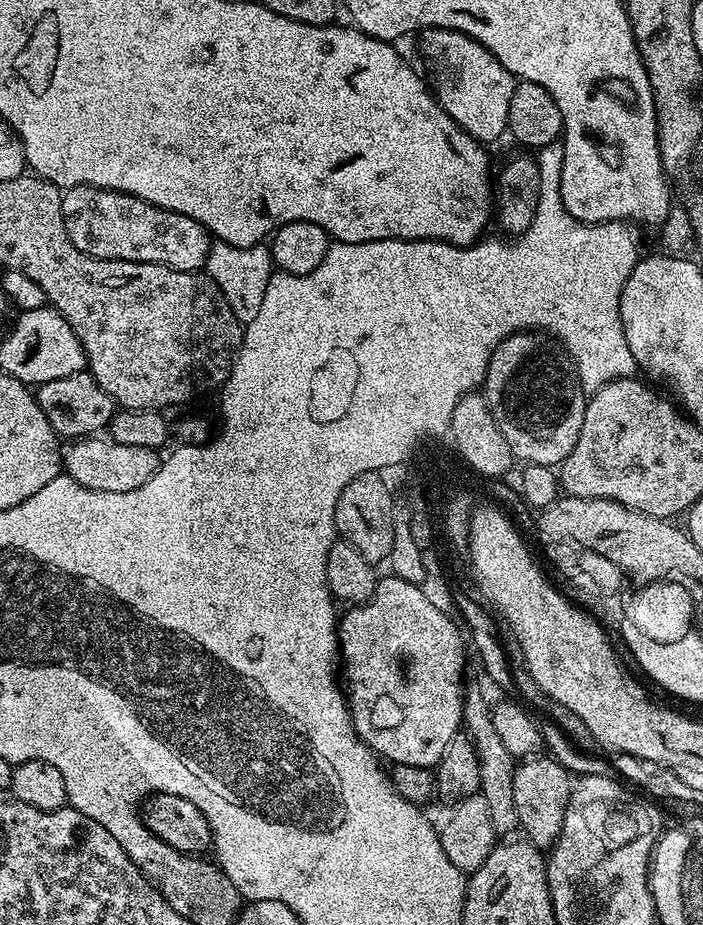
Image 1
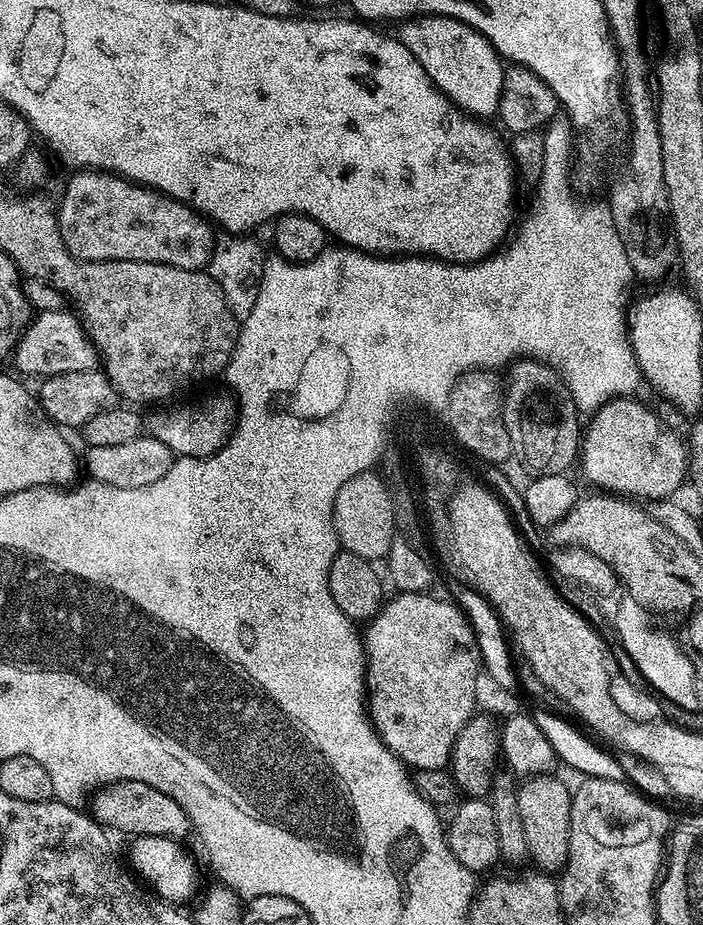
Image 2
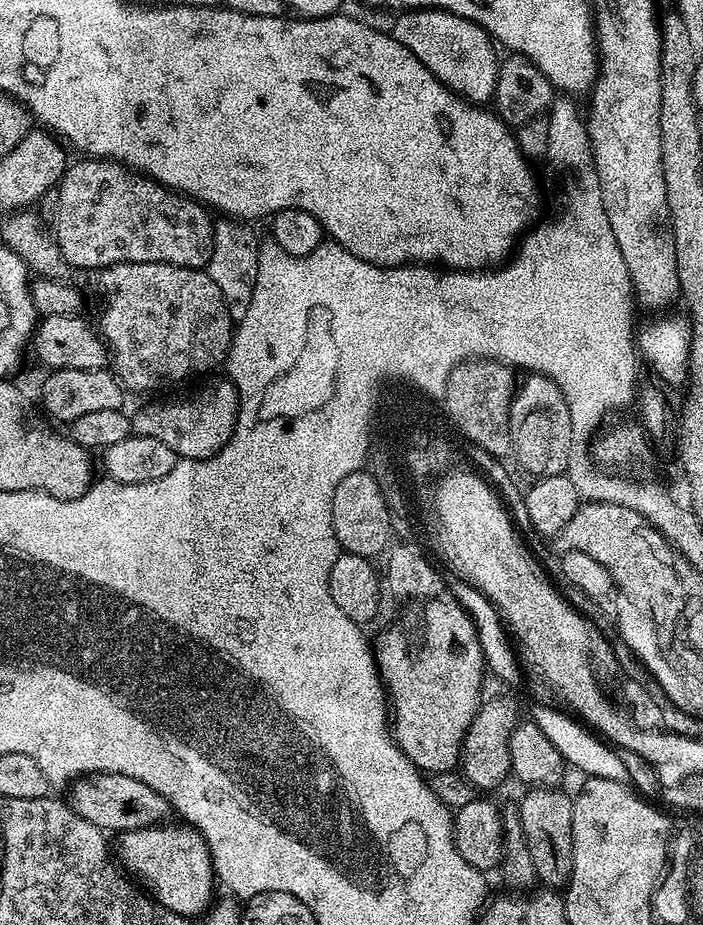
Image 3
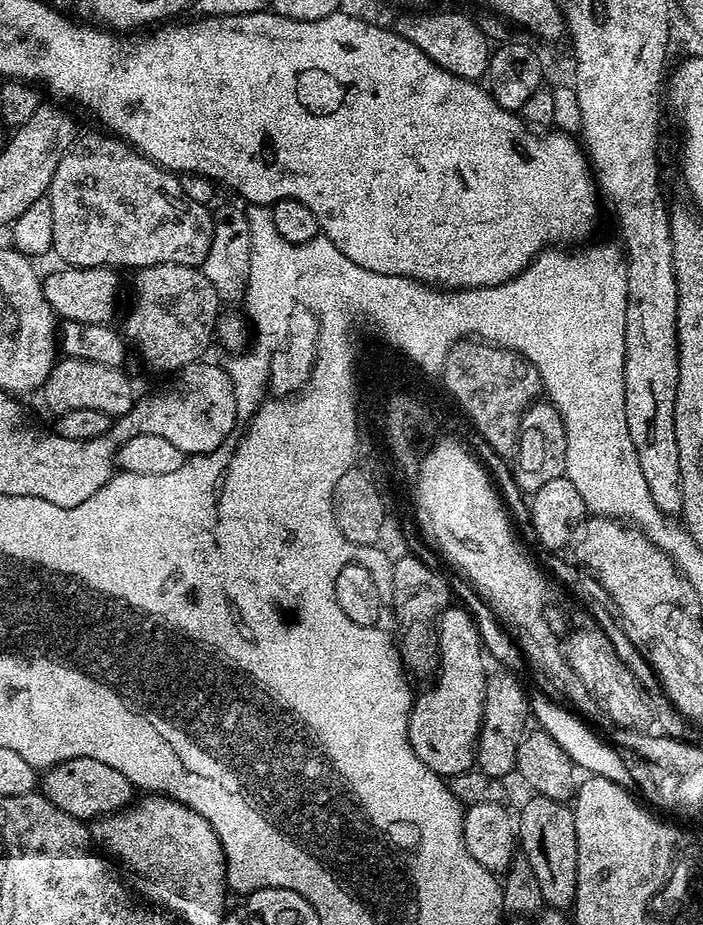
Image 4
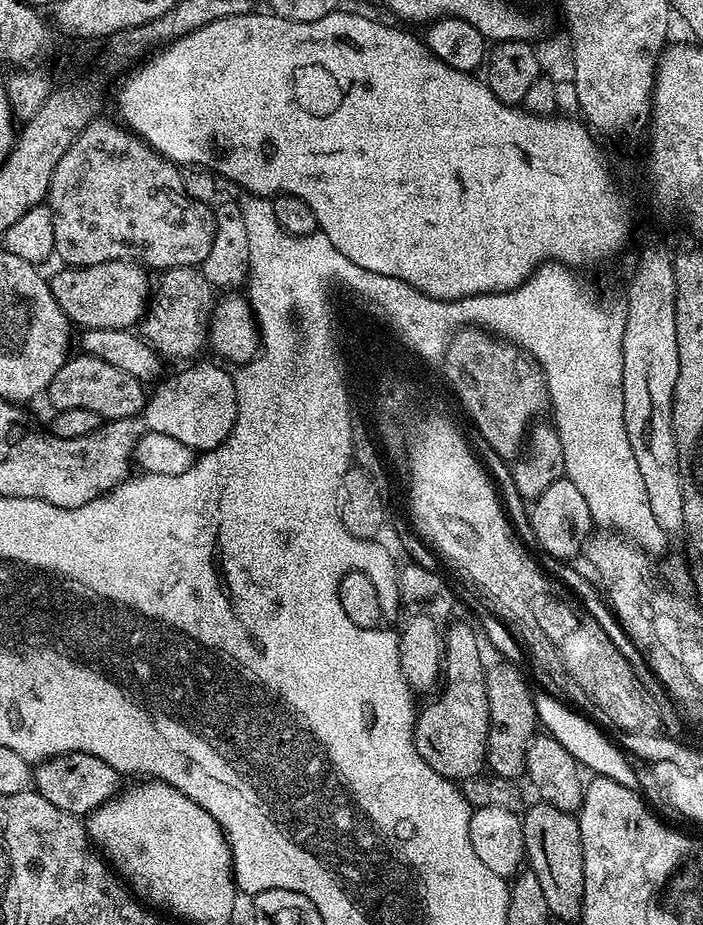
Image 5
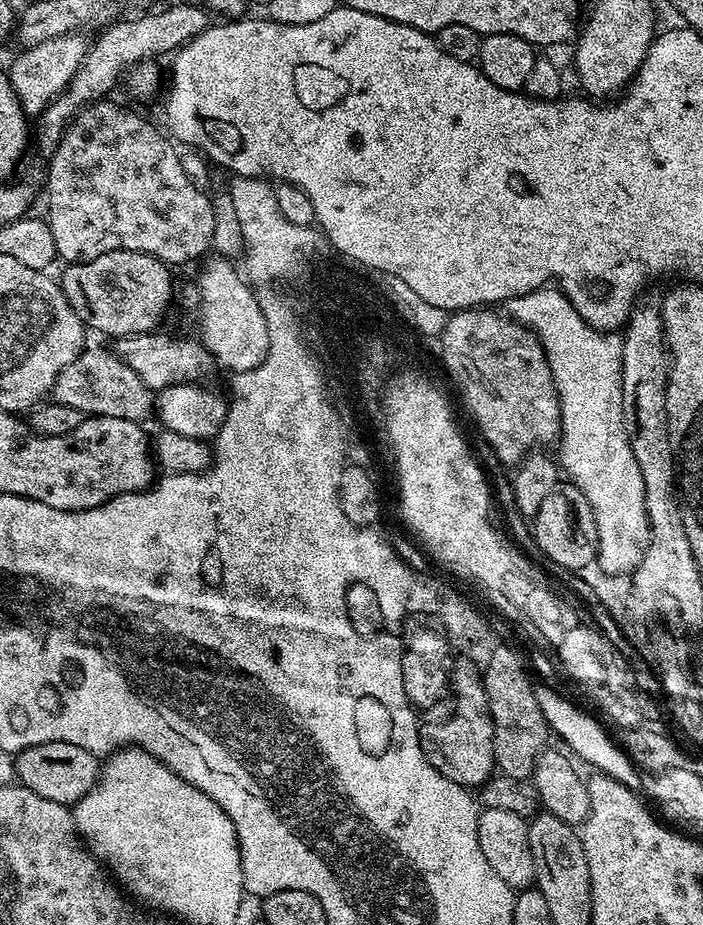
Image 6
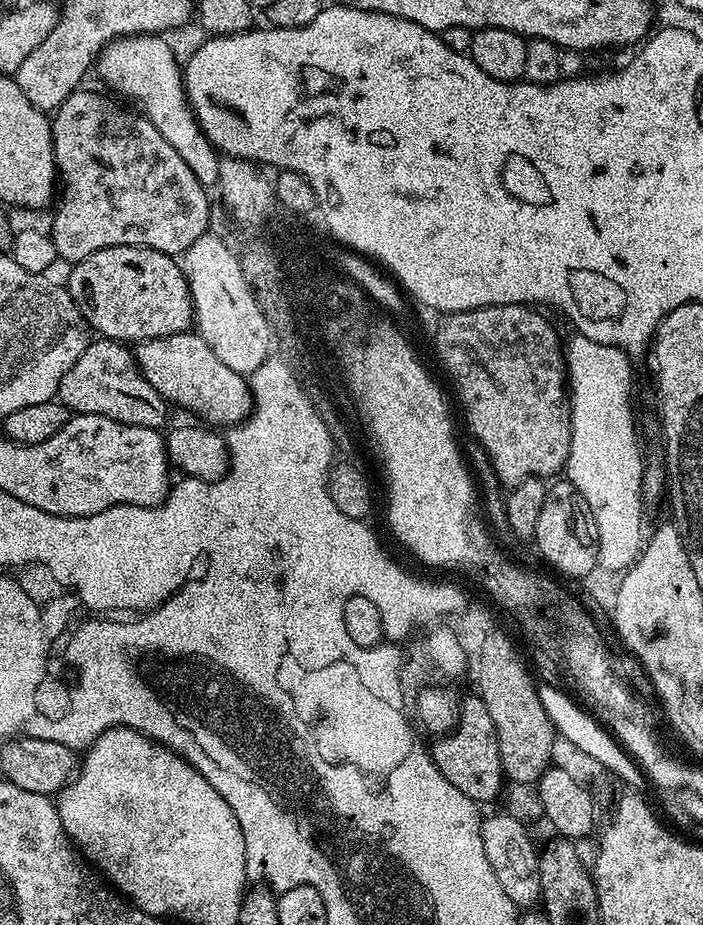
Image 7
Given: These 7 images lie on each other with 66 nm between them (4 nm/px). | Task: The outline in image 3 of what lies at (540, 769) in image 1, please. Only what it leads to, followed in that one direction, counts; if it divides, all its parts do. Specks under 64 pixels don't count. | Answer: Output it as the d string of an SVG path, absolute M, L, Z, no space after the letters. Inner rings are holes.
M532 786L518 801L522 830L530 846L530 858L534 861L536 879L541 885L553 890L560 890L567 885L568 876L572 873L572 801L560 786Z

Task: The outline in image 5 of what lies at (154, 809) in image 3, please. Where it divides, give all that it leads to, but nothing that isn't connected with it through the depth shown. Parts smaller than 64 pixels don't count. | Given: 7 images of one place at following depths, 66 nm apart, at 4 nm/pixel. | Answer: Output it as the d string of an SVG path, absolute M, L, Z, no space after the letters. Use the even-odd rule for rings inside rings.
M62 752L47 757L35 765L32 773L34 791L42 794L46 802L54 802L58 810L66 810L71 816L87 817L100 804L105 804L121 787L121 773L110 767L102 758L85 752Z

